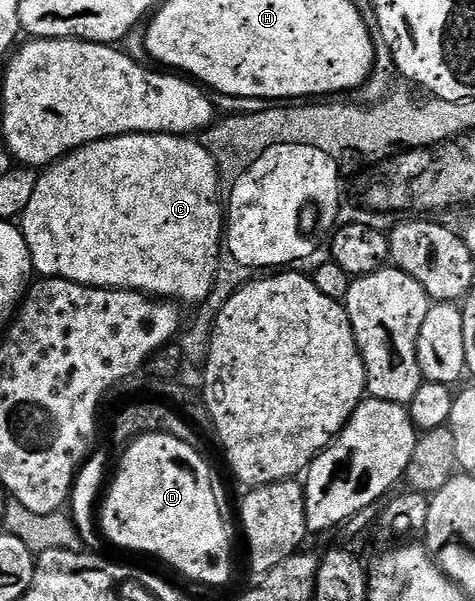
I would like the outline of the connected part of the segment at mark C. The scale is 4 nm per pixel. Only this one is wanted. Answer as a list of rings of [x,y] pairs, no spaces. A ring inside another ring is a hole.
[[[118,135],[112,139],[99,139],[96,143],[87,143],[50,164],[40,174],[37,190],[33,193],[27,208],[23,210],[21,230],[29,245],[31,266],[36,276],[48,279],[68,279],[74,283],[84,283],[87,287],[138,291],[148,297],[158,297],[163,301],[198,305],[203,302],[214,285],[219,247],[223,241],[223,221],[219,170],[213,157],[198,138],[181,135]]]

